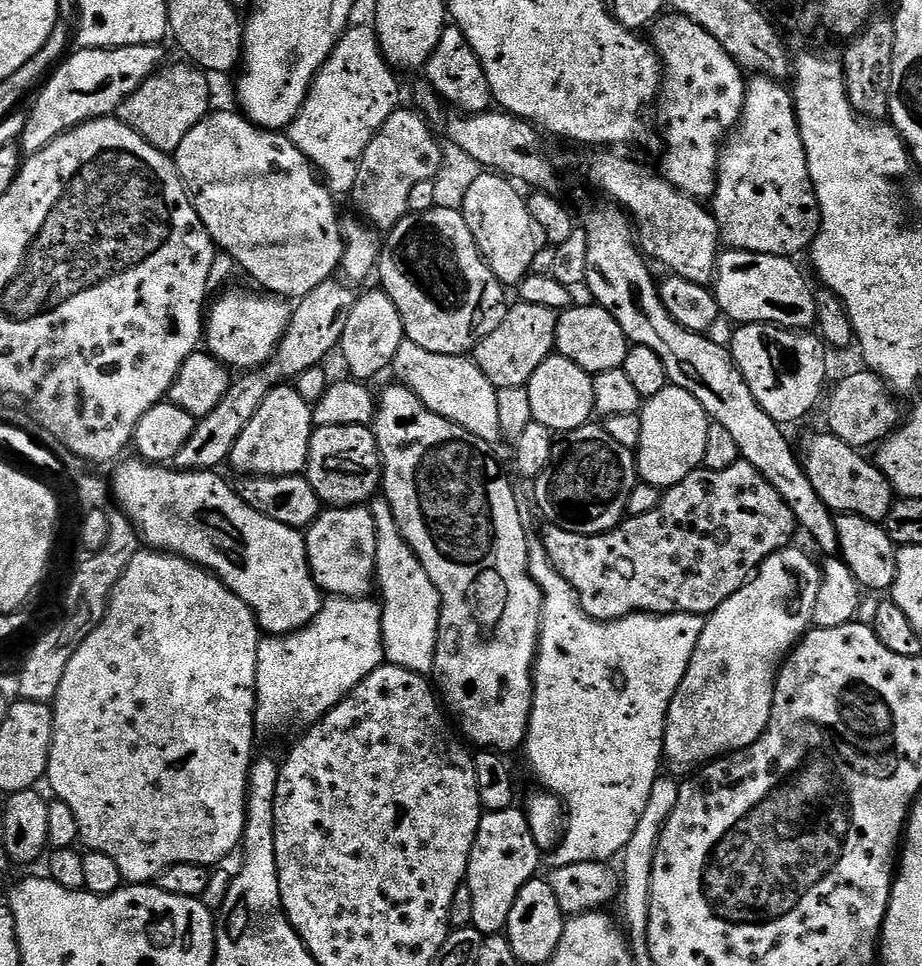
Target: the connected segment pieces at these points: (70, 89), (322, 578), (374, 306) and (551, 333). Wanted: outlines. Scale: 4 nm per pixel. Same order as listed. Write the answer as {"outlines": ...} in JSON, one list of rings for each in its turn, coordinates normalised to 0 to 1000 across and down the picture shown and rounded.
{"outlines":[[[[132,46],[80,53],[79,58],[75,57],[38,96],[39,105],[36,106],[35,113],[29,113],[26,134],[20,146],[23,158],[34,159],[46,155],[59,147],[59,143],[84,133],[86,128],[120,121],[130,107],[141,101],[150,89],[154,89],[154,85],[174,73],[179,65],[176,51],[168,46]]],[[[357,525],[332,549],[334,585],[348,614],[379,617],[381,621],[405,616],[408,598],[408,541],[402,525]]],[[[415,300],[399,302],[389,307],[379,323],[374,345],[371,346],[368,366],[373,367],[373,377],[381,388],[392,395],[403,395],[411,385],[421,385],[432,360],[438,353],[438,334],[427,313]]],[[[560,313],[560,316],[548,325],[547,332],[530,348],[529,345],[522,347],[521,351],[516,353],[515,377],[539,404],[549,401],[569,401],[574,391],[579,387],[579,383],[584,383],[584,379],[588,379],[588,375],[592,375],[592,371],[600,367],[603,359],[604,326],[605,323],[602,319]]]]}

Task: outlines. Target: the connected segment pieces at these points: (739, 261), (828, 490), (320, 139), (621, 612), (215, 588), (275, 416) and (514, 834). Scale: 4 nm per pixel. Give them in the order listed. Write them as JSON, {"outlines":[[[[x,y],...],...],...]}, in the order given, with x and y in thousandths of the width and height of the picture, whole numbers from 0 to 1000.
{"outlines":[[[[799,257],[780,262],[774,301],[782,324],[799,336],[839,335],[856,342],[876,342],[885,335],[885,307],[868,283],[862,268],[839,263],[806,261]]],[[[897,445],[890,447],[890,451],[883,452],[873,462],[872,468],[876,473],[870,476],[872,490],[879,495],[887,516],[892,516],[903,531],[934,534],[951,540],[962,539],[970,510],[959,488],[951,484],[945,475],[937,476],[936,467],[924,464]]],[[[379,28],[341,81],[328,114],[310,134],[317,150],[328,155],[344,179],[350,182],[351,178],[355,194],[366,204],[381,200],[400,147],[432,112],[428,78],[412,54],[407,32]]],[[[804,478],[787,487],[770,487],[762,482],[756,484],[747,493],[740,495],[740,499],[735,499],[730,505],[723,506],[717,512],[716,522],[709,524],[709,528],[705,528],[705,532],[681,534],[680,537],[659,551],[654,551],[648,555],[632,555],[602,545],[594,545],[591,546],[588,562],[594,580],[605,590],[605,594],[610,594],[610,598],[614,598],[614,602],[618,602],[618,607],[625,612],[629,630],[640,640],[649,643],[672,642],[676,638],[689,638],[691,636],[726,638],[732,634],[747,634],[754,638],[767,639],[779,627],[783,627],[783,623],[787,623],[787,619],[792,619],[792,615],[796,615],[805,606],[810,605],[828,580],[835,578],[835,573],[839,573],[845,567],[856,566],[858,559],[855,558],[858,557],[859,550],[864,550],[864,547],[861,532],[857,528],[857,524],[852,524],[852,520],[844,511],[844,507],[839,507],[839,503],[835,503],[835,499],[831,499],[831,495],[826,495],[826,491],[822,491],[822,487],[818,487],[818,482]]],[[[152,569],[141,582],[139,589],[132,594],[130,600],[124,606],[121,616],[117,622],[116,634],[108,644],[88,661],[87,668],[84,669],[79,678],[75,681],[72,698],[67,698],[67,710],[63,710],[63,718],[56,729],[59,756],[56,757],[56,771],[52,782],[50,812],[56,815],[57,821],[55,823],[60,827],[72,830],[72,834],[76,834],[76,839],[80,839],[80,847],[85,851],[85,859],[87,860],[86,873],[88,875],[92,874],[90,876],[92,879],[115,884],[115,888],[124,888],[124,893],[128,896],[128,901],[132,901],[136,912],[143,915],[158,915],[168,912],[180,900],[193,892],[234,896],[230,894],[245,889],[255,878],[259,879],[261,877],[267,847],[269,846],[269,799],[273,796],[275,786],[273,769],[278,766],[278,758],[280,759],[278,747],[278,690],[280,689],[280,673],[282,672],[283,661],[282,648],[279,646],[278,638],[271,631],[271,627],[267,627],[267,623],[262,623],[262,619],[258,619],[258,615],[249,612],[225,588],[217,588],[214,584],[198,580],[196,576],[188,576],[181,569]]],[[[303,400],[295,403],[291,410],[279,422],[271,437],[258,450],[254,458],[249,480],[257,484],[257,490],[280,493],[320,493],[329,490],[334,483],[334,463],[341,446],[338,438],[339,419],[332,417],[328,408],[321,406],[320,401]]],[[[556,834],[539,841],[525,841],[512,882],[508,885],[505,914],[513,925],[511,960],[524,969],[536,969],[550,962],[562,921],[582,906],[581,898],[588,894],[588,879],[579,872],[572,844],[562,837]]]]}

